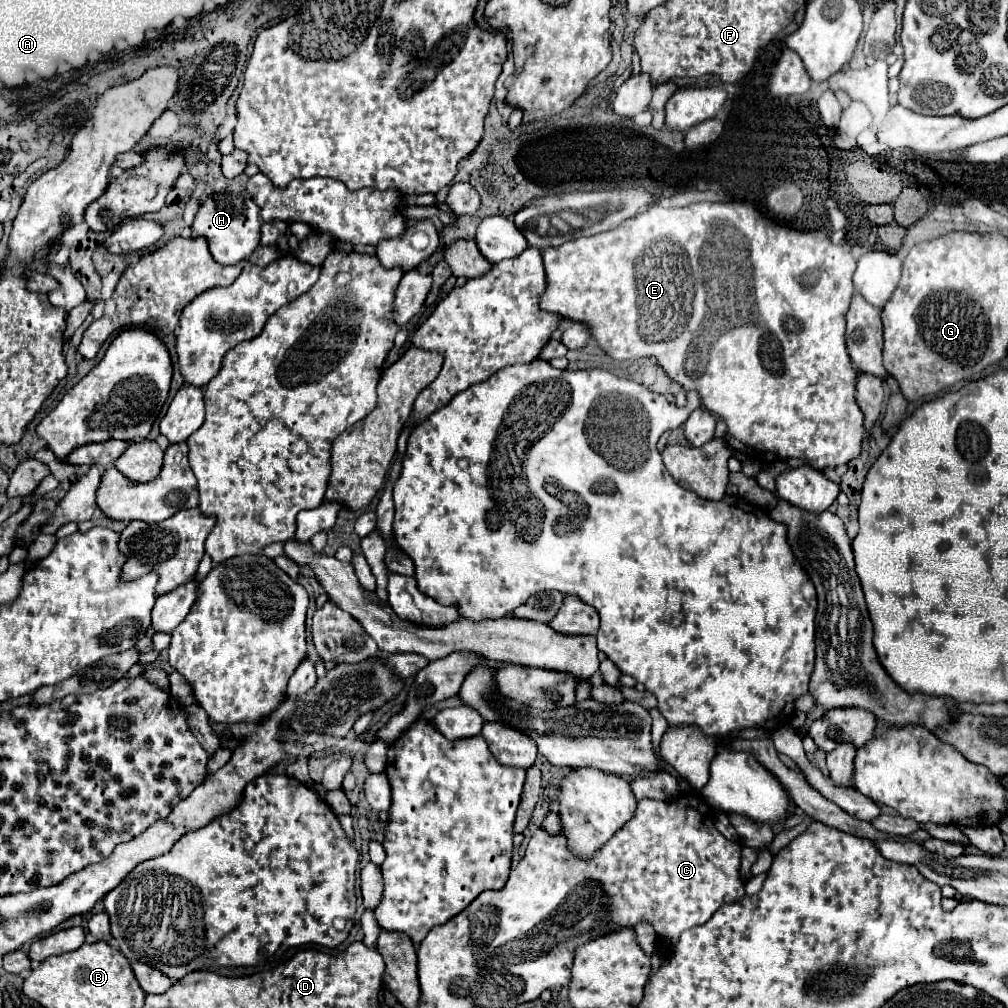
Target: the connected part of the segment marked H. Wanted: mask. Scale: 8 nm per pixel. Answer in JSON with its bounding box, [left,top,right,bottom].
[191,191,261,265]

